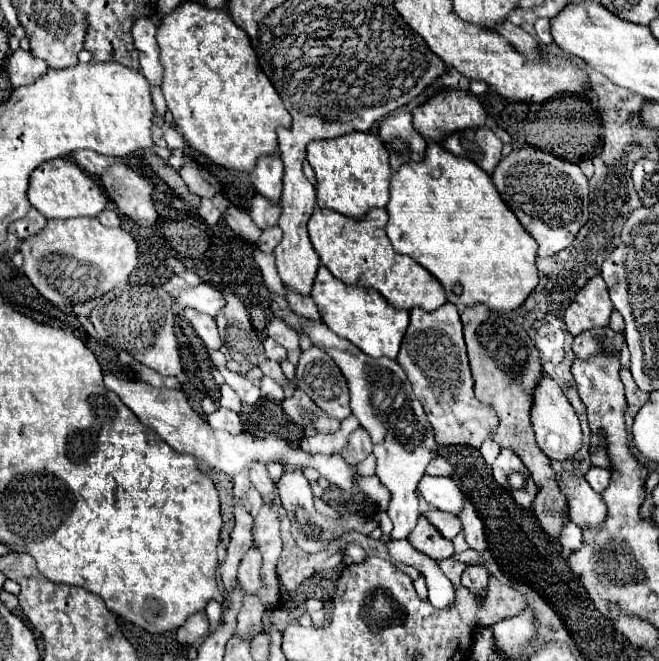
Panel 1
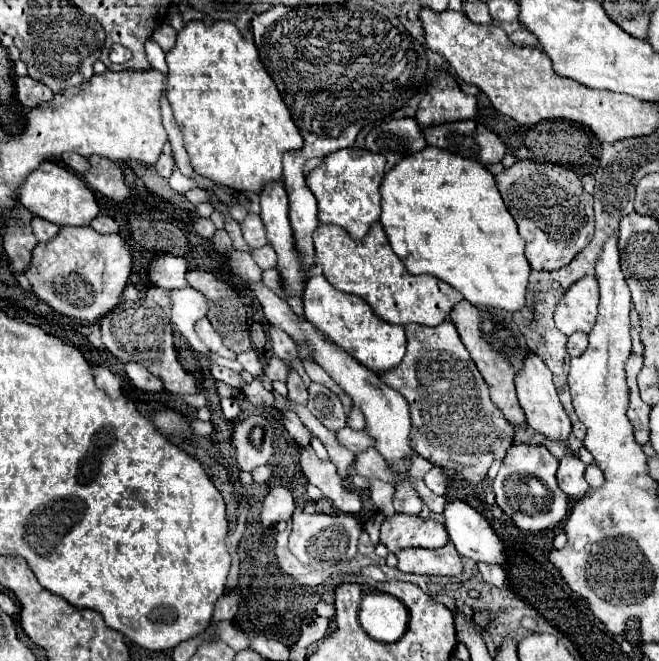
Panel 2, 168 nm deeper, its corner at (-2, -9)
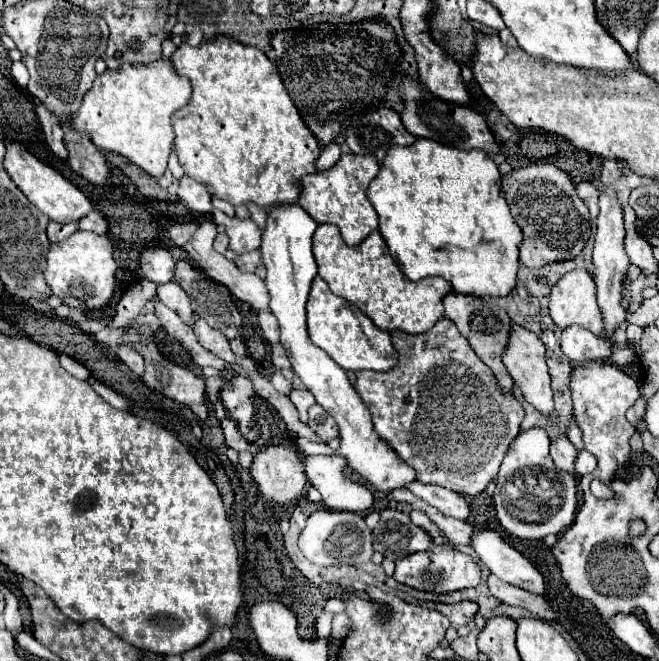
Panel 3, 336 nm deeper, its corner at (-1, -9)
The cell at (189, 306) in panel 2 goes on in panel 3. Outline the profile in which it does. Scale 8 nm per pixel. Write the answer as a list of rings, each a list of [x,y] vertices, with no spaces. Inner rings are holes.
[[[174,280],[156,286],[156,294],[162,300],[162,304],[166,304],[170,310],[174,310],[182,318],[182,322],[190,322],[190,316],[192,316],[190,298]]]

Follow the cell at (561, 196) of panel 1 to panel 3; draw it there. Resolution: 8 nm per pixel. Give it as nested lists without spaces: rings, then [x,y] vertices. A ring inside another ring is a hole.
[[[534,164],[528,168],[518,168],[512,170],[512,174],[502,178],[502,190],[506,196],[506,202],[510,206],[510,212],[516,220],[516,224],[522,228],[524,240],[520,244],[520,262],[528,268],[542,268],[552,262],[562,262],[562,260],[572,260],[576,258],[582,248],[586,246],[590,238],[590,214],[584,202],[578,198],[574,184],[570,182],[570,176],[564,174],[560,168],[552,164]]]

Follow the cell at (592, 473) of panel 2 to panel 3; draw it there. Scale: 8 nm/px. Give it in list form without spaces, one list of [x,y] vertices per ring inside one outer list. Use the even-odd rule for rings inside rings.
[[[578,450],[578,454],[576,454],[576,474],[586,476],[594,468],[596,468],[596,458],[592,458],[592,454],[588,450]]]

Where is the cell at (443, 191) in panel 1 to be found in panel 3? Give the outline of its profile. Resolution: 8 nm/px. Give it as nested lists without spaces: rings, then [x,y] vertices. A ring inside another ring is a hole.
[[[418,138],[412,146],[394,146],[392,150],[388,150],[384,162],[380,164],[380,172],[378,176],[370,182],[368,190],[366,190],[366,196],[370,200],[370,204],[374,206],[374,210],[378,212],[378,218],[380,218],[380,234],[384,236],[386,244],[388,244],[388,250],[392,254],[392,258],[398,262],[398,266],[402,268],[402,272],[410,278],[410,280],[422,280],[426,276],[442,276],[444,280],[448,280],[452,284],[452,288],[460,294],[478,294],[478,296],[484,296],[484,294],[490,294],[490,296],[506,296],[514,284],[516,284],[516,272],[518,272],[518,244],[522,242],[522,230],[516,226],[510,210],[508,210],[508,204],[504,200],[504,194],[502,194],[502,176],[498,172],[498,166],[492,162],[492,158],[482,152],[482,150],[456,150],[456,148],[450,148],[450,146],[444,146],[436,140],[428,140],[428,138]]]

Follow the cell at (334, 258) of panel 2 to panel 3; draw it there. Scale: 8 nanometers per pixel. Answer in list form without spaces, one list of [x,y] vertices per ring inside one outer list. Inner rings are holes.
[[[320,224],[314,232],[314,258],[318,264],[318,274],[328,282],[330,290],[362,310],[380,330],[422,334],[444,316],[442,298],[452,290],[452,286],[440,276],[424,278],[420,282],[408,280],[390,256],[378,230],[372,232],[362,244],[348,246],[336,226]]]

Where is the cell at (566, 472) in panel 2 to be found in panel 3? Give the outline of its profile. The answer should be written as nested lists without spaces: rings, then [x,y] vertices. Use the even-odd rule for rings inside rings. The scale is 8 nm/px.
[[[562,434],[558,440],[554,440],[550,444],[550,454],[556,462],[556,466],[564,472],[570,472],[570,474],[576,474],[574,472],[574,458],[576,458],[576,448],[572,446],[572,442],[568,440],[566,434]]]

